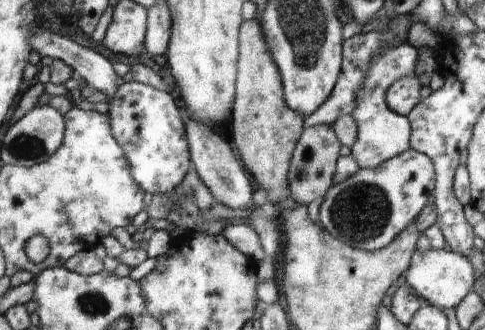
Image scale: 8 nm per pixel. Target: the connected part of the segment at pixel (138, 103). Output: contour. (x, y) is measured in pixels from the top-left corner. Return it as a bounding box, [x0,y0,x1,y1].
[108,80,191,195]

